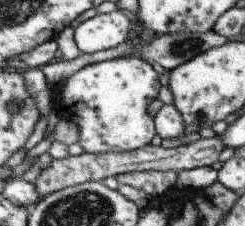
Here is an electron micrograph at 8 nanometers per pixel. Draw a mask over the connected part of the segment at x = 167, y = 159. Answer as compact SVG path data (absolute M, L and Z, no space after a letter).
M219 135L213 138L200 138L196 142L190 142L183 145L181 142L174 144L164 143L161 146L145 146L139 150L131 152L107 152L107 154L82 153L79 156L67 156L61 160L53 160L49 168L42 170L38 176L35 186L41 192L41 199L49 194L60 192L71 186L78 186L85 182L100 181L110 176L115 177L125 173L138 171L183 171L186 169L194 169L199 167L210 167L215 164L221 156L221 152L225 150L225 142Z

